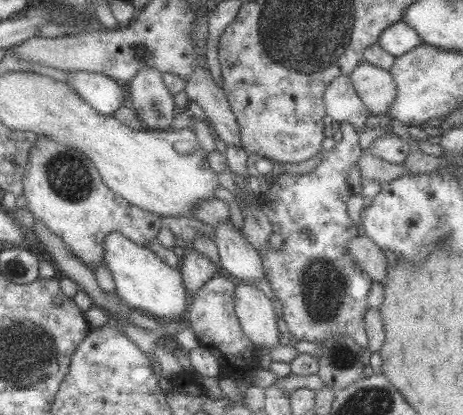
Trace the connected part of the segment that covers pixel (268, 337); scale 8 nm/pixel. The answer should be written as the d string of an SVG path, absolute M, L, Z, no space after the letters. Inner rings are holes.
M248 282L236 286L234 295L235 312L244 334L260 348L271 349L280 344L278 315L274 313L270 298Z

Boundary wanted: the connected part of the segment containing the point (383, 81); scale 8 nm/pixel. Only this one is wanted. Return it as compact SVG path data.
M364 61L349 76L358 96L371 114L378 116L387 114L398 94L390 71Z

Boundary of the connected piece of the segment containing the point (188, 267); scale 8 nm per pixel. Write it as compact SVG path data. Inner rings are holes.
M191 247L182 257L180 263L182 264L180 266L182 281L184 281L184 287L188 290L192 300L194 295L198 293L198 289L202 288L202 285L216 274L218 265Z

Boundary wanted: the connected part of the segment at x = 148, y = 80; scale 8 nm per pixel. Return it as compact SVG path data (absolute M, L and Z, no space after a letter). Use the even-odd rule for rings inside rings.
M143 66L129 81L129 105L145 122L147 129L170 129L175 116L173 94L168 91L162 79L163 73L154 67Z

